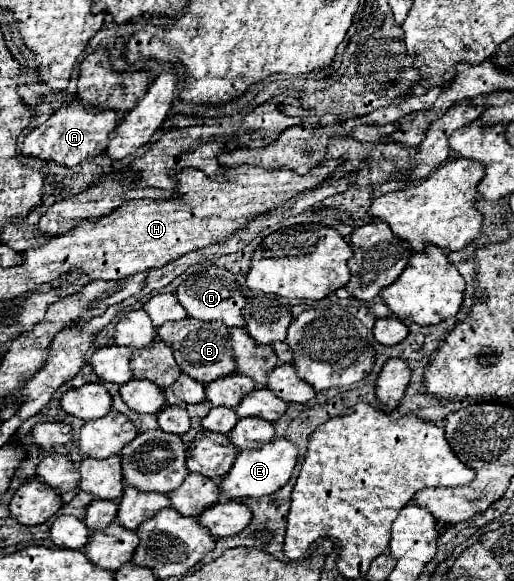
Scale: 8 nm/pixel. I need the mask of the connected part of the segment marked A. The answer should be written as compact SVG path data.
M73 100L59 110L55 110L47 122L33 128L25 140L23 140L23 154L37 156L43 160L55 160L63 166L75 166L81 160L89 156L97 156L107 148L109 132L117 124L117 112L115 110L93 110L85 108L79 100Z

